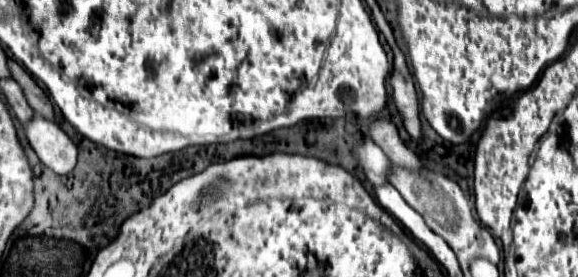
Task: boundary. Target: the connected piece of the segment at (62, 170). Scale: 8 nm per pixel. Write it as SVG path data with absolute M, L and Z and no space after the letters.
M35 116L25 126L27 140L37 152L41 162L57 174L69 174L77 164L77 146L71 138L55 124L41 116Z

